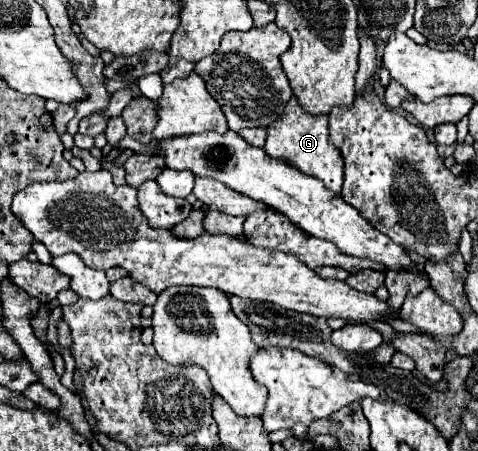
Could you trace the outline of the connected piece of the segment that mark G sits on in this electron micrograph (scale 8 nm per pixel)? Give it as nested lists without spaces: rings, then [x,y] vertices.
[[[293,96],[283,114],[269,124],[269,136],[265,142],[265,152],[271,158],[285,158],[289,160],[295,168],[299,168],[305,174],[311,174],[315,178],[319,178],[321,182],[325,182],[325,186],[329,190],[333,190],[335,194],[341,192],[341,184],[343,184],[343,158],[341,152],[337,152],[337,148],[329,142],[329,128],[327,128],[327,114],[307,114],[303,112],[303,108],[299,106],[297,98]]]

